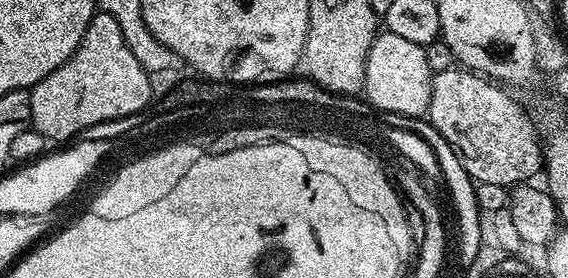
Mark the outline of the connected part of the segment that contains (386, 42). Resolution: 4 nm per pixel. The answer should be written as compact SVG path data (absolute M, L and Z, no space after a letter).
M387 31L377 32L366 59L366 79L362 90L369 105L380 109L385 115L397 113L403 117L420 119L430 107L432 73L427 63L428 50L418 43L409 43Z

